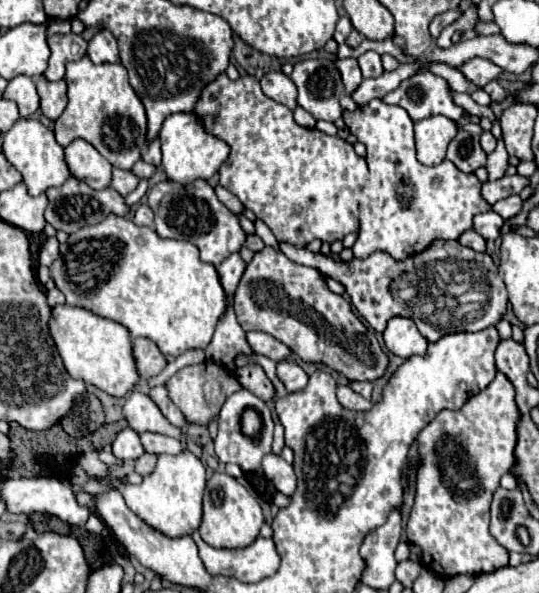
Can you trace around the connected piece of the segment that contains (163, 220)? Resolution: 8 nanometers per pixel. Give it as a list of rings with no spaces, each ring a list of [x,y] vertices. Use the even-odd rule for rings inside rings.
[[[160,181],[148,191],[148,205],[154,211],[156,233],[162,239],[190,241],[200,249],[200,259],[220,265],[230,253],[240,251],[244,231],[238,217],[224,207],[214,189],[206,181],[192,181],[190,185],[178,185],[176,181]]]

